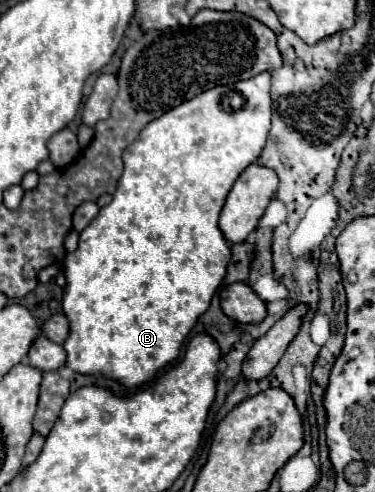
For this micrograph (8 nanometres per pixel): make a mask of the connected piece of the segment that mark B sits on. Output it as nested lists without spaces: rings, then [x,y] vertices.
[[[262,72],[254,78],[248,80],[240,80],[234,84],[234,90],[242,92],[246,98],[246,104],[242,110],[224,110],[221,106],[222,97],[229,91],[227,86],[215,86],[206,92],[182,102],[180,106],[168,110],[164,116],[156,118],[154,122],[150,122],[142,132],[140,138],[136,142],[132,142],[124,154],[124,172],[120,176],[118,188],[112,196],[112,202],[104,208],[100,208],[98,216],[90,222],[90,226],[86,226],[80,232],[80,242],[78,248],[70,254],[66,254],[64,258],[64,276],[66,276],[66,286],[64,286],[64,296],[62,296],[62,310],[64,316],[70,322],[70,334],[66,338],[66,342],[62,344],[66,350],[66,368],[70,368],[72,372],[80,372],[80,374],[90,374],[90,376],[106,376],[110,380],[116,380],[118,384],[122,384],[124,388],[136,388],[142,386],[146,382],[150,382],[162,368],[166,368],[170,362],[174,362],[180,354],[180,348],[184,344],[184,338],[188,336],[188,332],[194,328],[196,320],[200,314],[204,314],[210,306],[210,300],[214,296],[214,292],[220,288],[224,276],[226,276],[226,268],[230,262],[230,246],[224,240],[220,228],[218,228],[218,214],[224,206],[224,200],[232,188],[232,184],[236,182],[236,178],[244,172],[246,166],[254,164],[264,148],[268,130],[270,130],[270,116],[272,116],[272,98],[270,98],[270,72]]]

